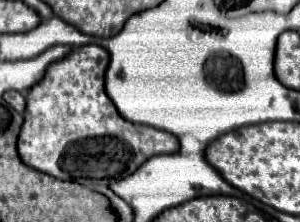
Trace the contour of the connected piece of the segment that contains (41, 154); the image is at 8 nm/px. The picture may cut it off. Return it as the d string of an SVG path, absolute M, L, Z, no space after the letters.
M87 44L73 48L65 58L47 68L45 76L27 90L21 134L17 138L19 158L53 178L77 182L87 188L109 186L133 174L147 158L179 150L173 134L131 124L119 116L103 88L109 54L105 48Z

